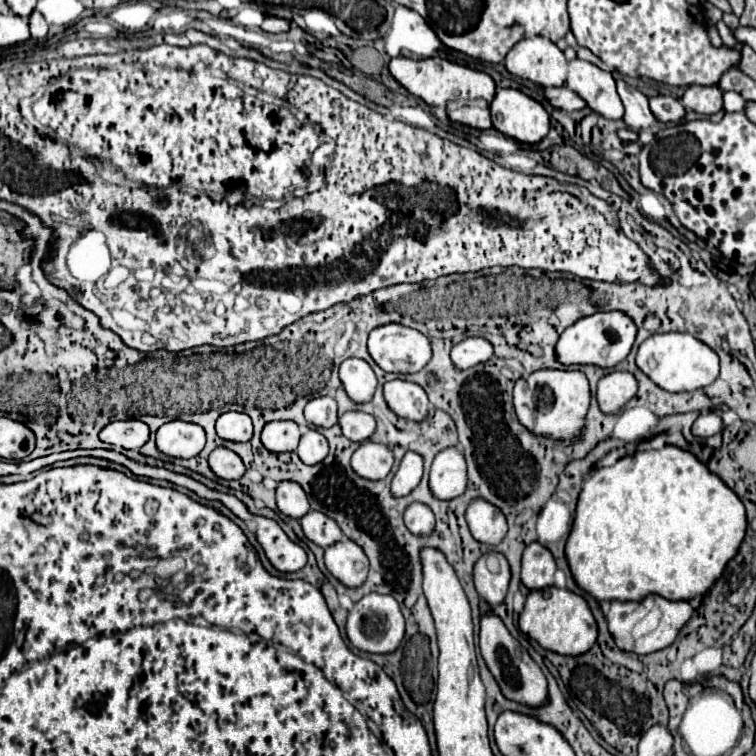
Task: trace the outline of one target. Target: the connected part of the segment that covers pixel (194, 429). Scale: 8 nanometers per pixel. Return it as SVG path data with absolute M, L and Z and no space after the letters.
M170 420L156 432L156 446L172 458L194 458L206 444L204 428L184 420Z

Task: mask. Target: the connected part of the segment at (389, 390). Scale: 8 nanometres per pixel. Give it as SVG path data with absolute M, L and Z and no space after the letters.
M390 380L384 384L384 398L392 412L396 412L400 418L408 420L424 420L430 408L428 396L422 386L408 382L408 380Z

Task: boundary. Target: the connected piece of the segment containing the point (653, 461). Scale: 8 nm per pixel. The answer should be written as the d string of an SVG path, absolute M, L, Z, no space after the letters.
M666 444L660 450L644 450L640 454L620 458L614 466L598 468L584 482L584 488L580 492L578 506L576 506L574 526L572 526L570 538L566 542L566 558L568 558L568 564L570 564L576 584L584 592L590 592L596 600L642 600L648 594L658 594L668 600L690 600L696 594L708 592L708 588L720 578L726 562L738 552L738 546L740 546L744 534L746 534L746 508L744 508L742 500L716 474L712 474L708 470L708 466L702 464L692 452L672 446L672 444Z

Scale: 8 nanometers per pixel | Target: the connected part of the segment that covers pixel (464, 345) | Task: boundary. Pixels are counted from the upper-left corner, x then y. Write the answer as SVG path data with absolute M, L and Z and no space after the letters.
M470 336L470 338L464 338L462 342L458 342L452 348L450 356L452 356L452 362L460 370L466 370L466 368L472 368L472 366L476 366L480 362L490 360L494 356L494 348L486 338Z

